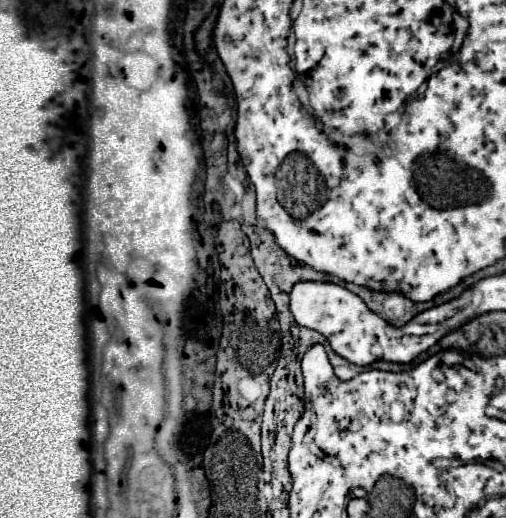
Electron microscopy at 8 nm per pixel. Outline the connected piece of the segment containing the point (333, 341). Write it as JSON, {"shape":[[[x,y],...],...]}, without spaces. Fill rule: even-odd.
{"shape":[[[299,281],[293,285],[291,291],[291,313],[297,321],[297,325],[319,331],[333,351],[347,361],[355,365],[371,365],[377,359],[385,361],[397,361],[397,363],[409,363],[419,353],[427,351],[431,345],[435,345],[447,331],[441,331],[441,327],[433,333],[405,333],[405,329],[395,329],[395,335],[387,335],[387,321],[383,321],[379,315],[375,315],[361,297],[351,293],[349,289],[337,285],[337,283],[319,283],[319,281]]]}

